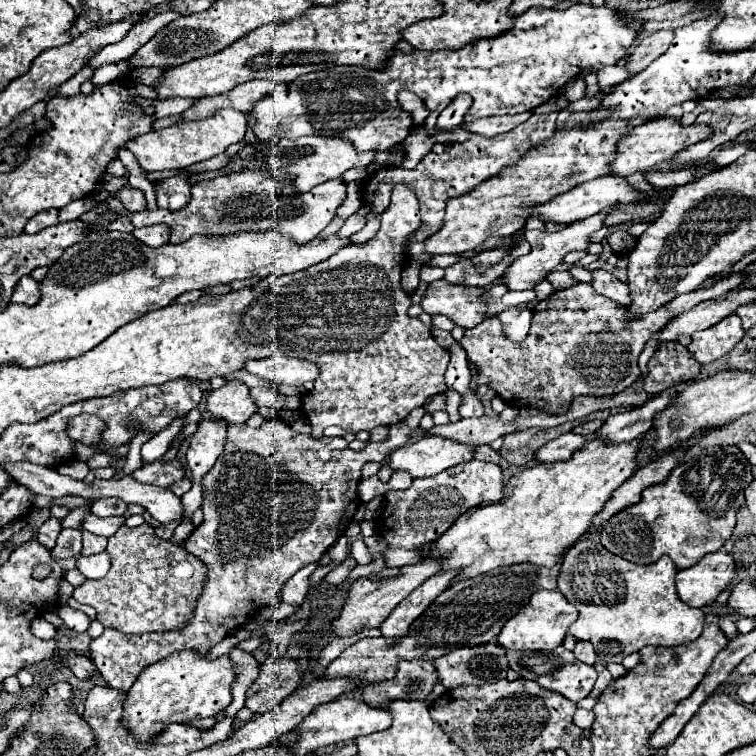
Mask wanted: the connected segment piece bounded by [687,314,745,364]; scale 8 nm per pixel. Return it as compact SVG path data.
M731 314L723 318L719 324L715 324L713 328L695 332L687 348L699 364L709 364L731 352L735 344L743 338L743 334L745 330L741 328L741 318Z

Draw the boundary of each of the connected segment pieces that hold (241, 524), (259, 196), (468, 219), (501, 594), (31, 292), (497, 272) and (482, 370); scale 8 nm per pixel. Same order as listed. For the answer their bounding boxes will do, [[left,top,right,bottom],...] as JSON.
[[89,418,413,692],[131,172,347,244],[425,112,619,254],[327,564,561,686],[11,276,39,306],[445,260,511,288],[459,268,747,412]]

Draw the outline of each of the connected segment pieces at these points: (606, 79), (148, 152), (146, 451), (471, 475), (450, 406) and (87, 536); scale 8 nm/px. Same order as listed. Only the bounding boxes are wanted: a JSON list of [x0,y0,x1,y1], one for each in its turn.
[[599,64,633,90],[127,108,247,172],[141,416,185,462],[379,460,503,568],[445,390,461,422],[81,530,107,556]]

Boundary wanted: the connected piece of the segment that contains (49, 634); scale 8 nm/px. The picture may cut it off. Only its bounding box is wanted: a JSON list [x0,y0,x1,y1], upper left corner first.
[31,618,55,640]

